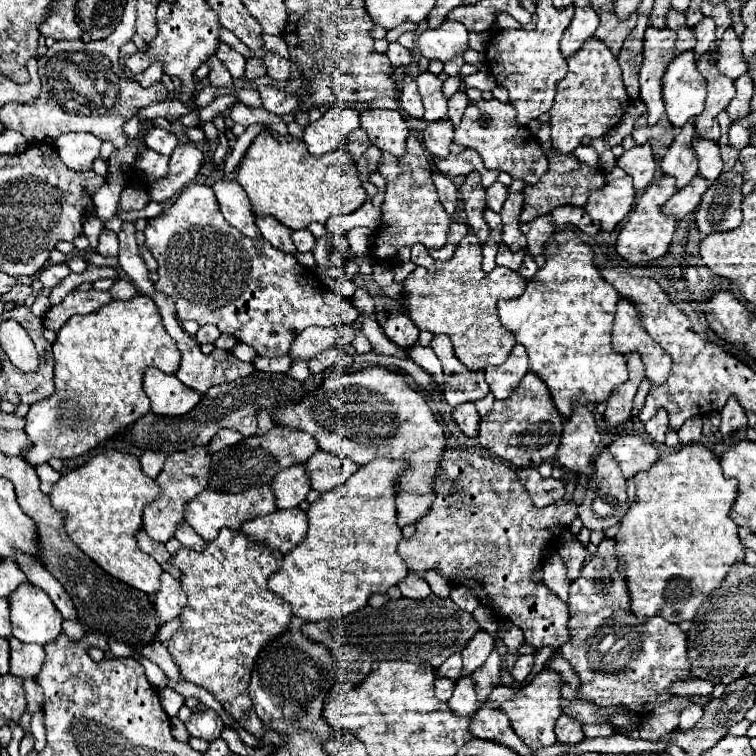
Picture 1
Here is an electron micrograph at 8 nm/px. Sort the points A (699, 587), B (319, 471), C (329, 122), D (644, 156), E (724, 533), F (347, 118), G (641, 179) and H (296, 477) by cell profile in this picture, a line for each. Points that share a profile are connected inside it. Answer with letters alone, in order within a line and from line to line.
A E
B
C F
D G
H

